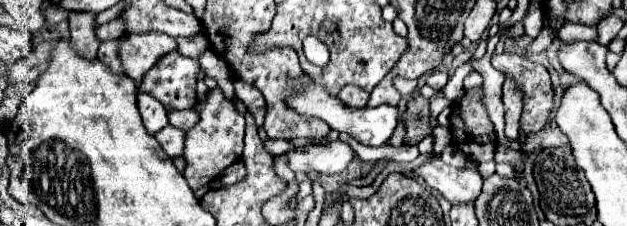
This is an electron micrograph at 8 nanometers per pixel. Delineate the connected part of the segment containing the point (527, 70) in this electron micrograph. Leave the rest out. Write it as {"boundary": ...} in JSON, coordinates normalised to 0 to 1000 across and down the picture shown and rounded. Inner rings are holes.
{"boundary":[[[797,235],[785,252],[785,296],[801,314],[807,350],[820,350],[836,420],[836,482],[829,509],[829,580],[861,580],[880,465],[877,332],[861,279],[842,270],[826,235]]]}

